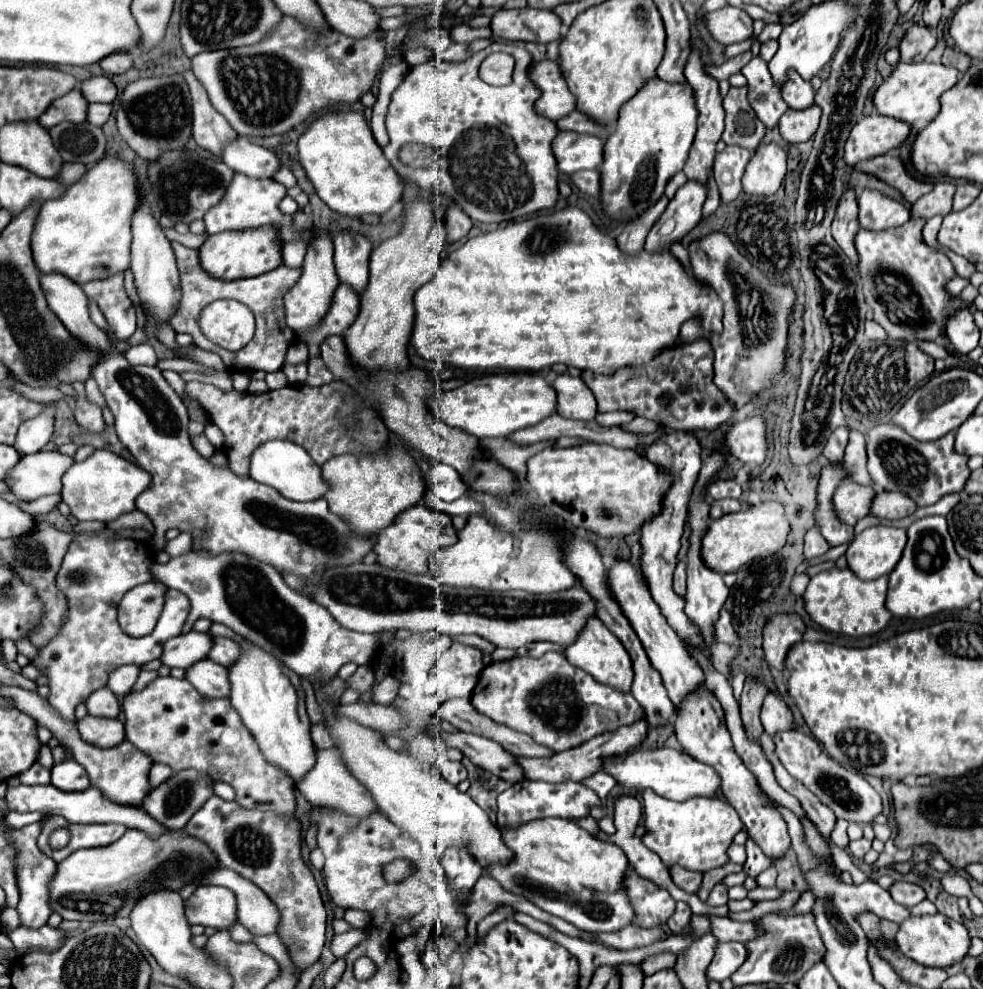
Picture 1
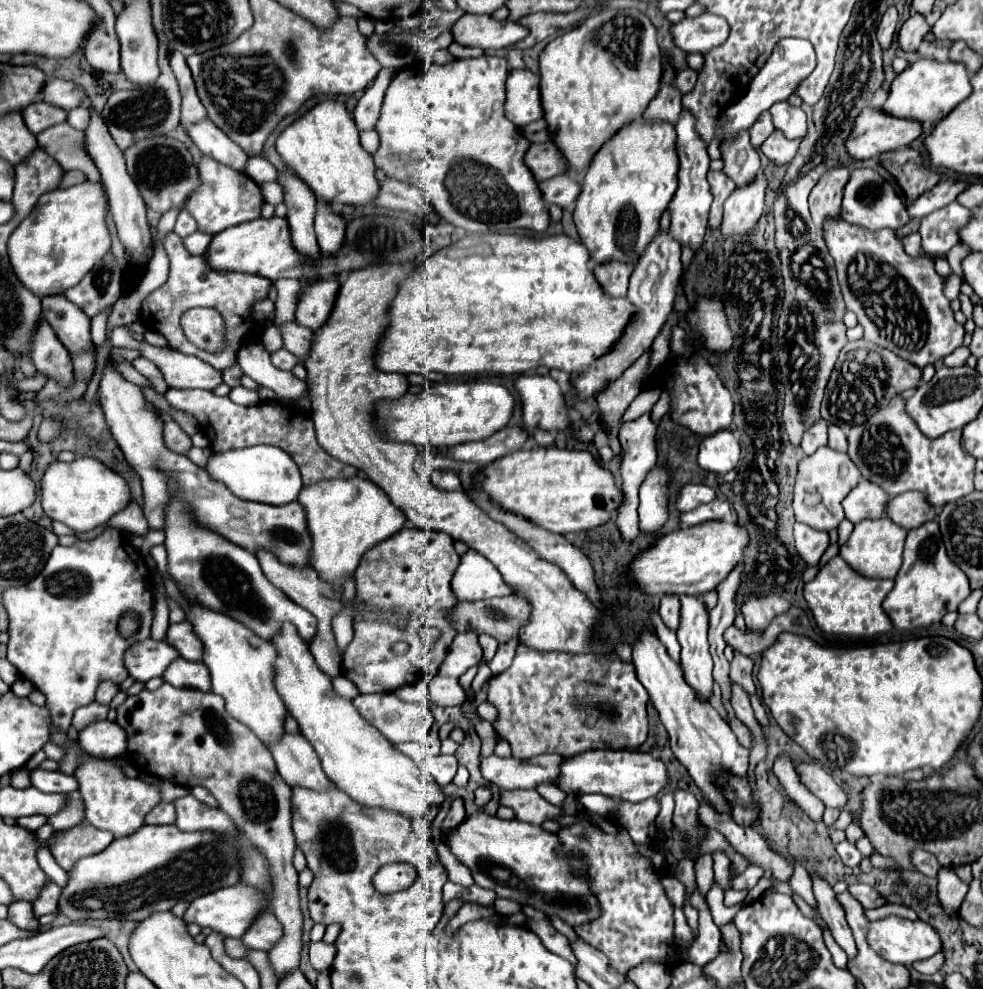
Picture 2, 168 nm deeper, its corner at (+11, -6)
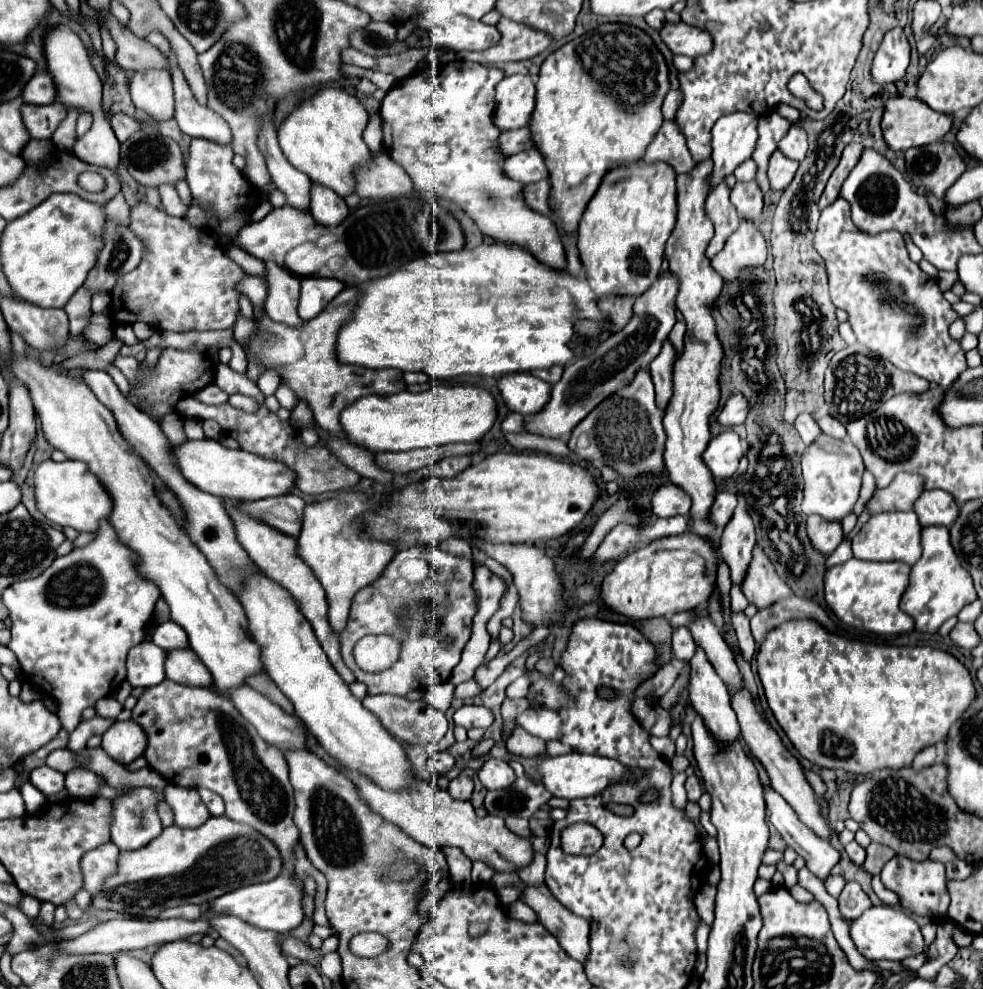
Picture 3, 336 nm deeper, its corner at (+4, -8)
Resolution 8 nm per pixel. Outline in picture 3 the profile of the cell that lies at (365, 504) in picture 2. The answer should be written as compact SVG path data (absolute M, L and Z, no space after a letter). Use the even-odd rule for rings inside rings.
M341 493L339 497L305 507L303 527L297 537L297 555L311 567L317 581L325 589L329 605L329 625L335 635L339 635L347 625L347 615L355 593L377 581L387 563L397 553L397 547L391 543L369 541L361 537L355 519L365 511L371 511L373 507L375 501L365 493Z

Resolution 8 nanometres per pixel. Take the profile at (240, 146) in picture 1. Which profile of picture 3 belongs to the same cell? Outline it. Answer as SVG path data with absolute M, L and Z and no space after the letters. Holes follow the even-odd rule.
M149 33L145 41L161 49L171 61L171 77L175 89L175 121L179 123L179 129L189 137L203 137L203 139L217 141L221 145L231 145L231 131L227 121L215 111L211 111L209 107L199 105L197 99L191 95L191 89L187 87L185 77L177 67L169 41L161 33Z

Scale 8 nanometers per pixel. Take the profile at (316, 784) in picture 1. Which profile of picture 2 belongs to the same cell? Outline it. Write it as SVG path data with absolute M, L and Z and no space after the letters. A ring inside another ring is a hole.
M284 733L284 737L272 745L270 751L278 773L290 787L304 787L318 793L332 789L332 781L322 771L314 747L304 735Z

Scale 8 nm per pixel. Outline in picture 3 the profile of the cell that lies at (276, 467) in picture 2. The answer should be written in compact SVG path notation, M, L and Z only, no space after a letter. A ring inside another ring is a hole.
M201 439L201 441L183 441L177 447L171 447L171 451L175 451L175 467L179 467L181 475L195 485L201 491L207 491L211 495L217 497L231 497L231 499L243 499L243 501L257 501L257 499L265 499L265 497L273 497L273 495L285 495L289 493L289 489L295 485L295 475L279 461L271 461L271 459L263 459L259 455L253 455L249 451L233 451L223 447L219 441L215 439Z

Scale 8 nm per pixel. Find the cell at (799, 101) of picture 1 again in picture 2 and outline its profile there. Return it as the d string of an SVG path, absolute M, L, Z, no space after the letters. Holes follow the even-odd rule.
M780 101L770 109L774 127L780 129L788 139L806 135L806 117L800 107L792 107L788 101Z

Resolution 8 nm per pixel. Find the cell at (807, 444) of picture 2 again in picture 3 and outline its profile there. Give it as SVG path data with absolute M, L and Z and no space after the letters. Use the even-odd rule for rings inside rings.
M801 413L801 415L795 419L795 429L797 429L797 433L801 435L801 439L803 439L805 445L813 443L813 441L819 437L819 433L821 433L819 425L815 423L815 419L813 419L809 413Z

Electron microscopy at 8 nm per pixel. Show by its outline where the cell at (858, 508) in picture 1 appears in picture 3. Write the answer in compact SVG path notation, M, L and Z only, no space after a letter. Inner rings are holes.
M899 473L889 487L875 491L875 495L867 503L867 507L871 509L873 515L877 515L881 511L911 511L915 499L919 499L919 495L923 491L925 491L925 487L923 487L923 479L919 479L919 475Z

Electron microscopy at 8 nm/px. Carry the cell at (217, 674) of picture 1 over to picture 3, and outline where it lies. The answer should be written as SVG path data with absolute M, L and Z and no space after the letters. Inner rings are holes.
M189 647L167 653L165 675L175 683L191 687L211 687L213 683L211 673L203 665L203 661L195 655L195 651L191 651Z

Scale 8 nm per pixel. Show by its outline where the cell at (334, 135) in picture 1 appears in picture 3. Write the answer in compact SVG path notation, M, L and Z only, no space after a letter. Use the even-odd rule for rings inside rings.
M323 87L313 97L299 103L279 127L279 147L297 167L307 173L311 181L321 183L341 197L355 191L353 171L369 159L371 151L363 141L363 131L367 127L369 113L351 93L335 87Z

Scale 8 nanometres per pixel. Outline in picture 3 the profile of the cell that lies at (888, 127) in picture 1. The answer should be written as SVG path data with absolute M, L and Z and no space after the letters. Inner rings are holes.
M899 95L887 99L883 121L881 121L883 137L893 151L901 151L901 149L907 151L907 149L917 147L917 145L927 145L927 143L941 141L951 131L951 127L953 127L953 115L933 111L931 107L927 107L927 103L923 103L919 99L899 97Z

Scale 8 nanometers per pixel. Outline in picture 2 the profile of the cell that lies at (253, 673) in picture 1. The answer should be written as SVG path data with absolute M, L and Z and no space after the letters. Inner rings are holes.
M190 605L186 611L188 621L194 627L194 633L204 643L204 665L212 677L212 691L226 701L228 713L252 729L256 737L266 745L274 745L274 741L284 735L284 721L288 717L288 709L274 689L274 667L276 667L276 649L270 641L254 647L250 641L260 641L250 629L240 625L238 621L214 613L196 605Z

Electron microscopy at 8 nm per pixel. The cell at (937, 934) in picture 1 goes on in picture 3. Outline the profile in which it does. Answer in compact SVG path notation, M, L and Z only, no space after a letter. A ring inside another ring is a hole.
M879 905L879 907L867 909L859 919L851 921L849 935L851 935L857 951L873 961L879 961L879 959L903 961L925 949L925 941L919 931L919 925L901 907Z

